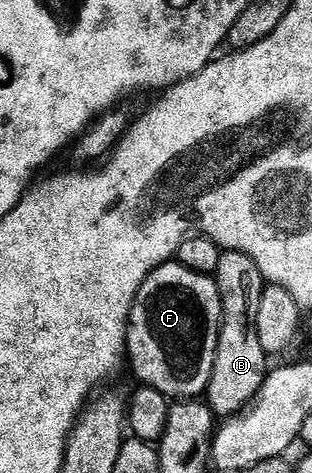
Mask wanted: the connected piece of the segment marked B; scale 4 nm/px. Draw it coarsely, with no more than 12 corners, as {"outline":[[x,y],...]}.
{"outline":[[221,252],[222,330],[205,398],[229,417],[268,374],[255,319],[264,280]]}

